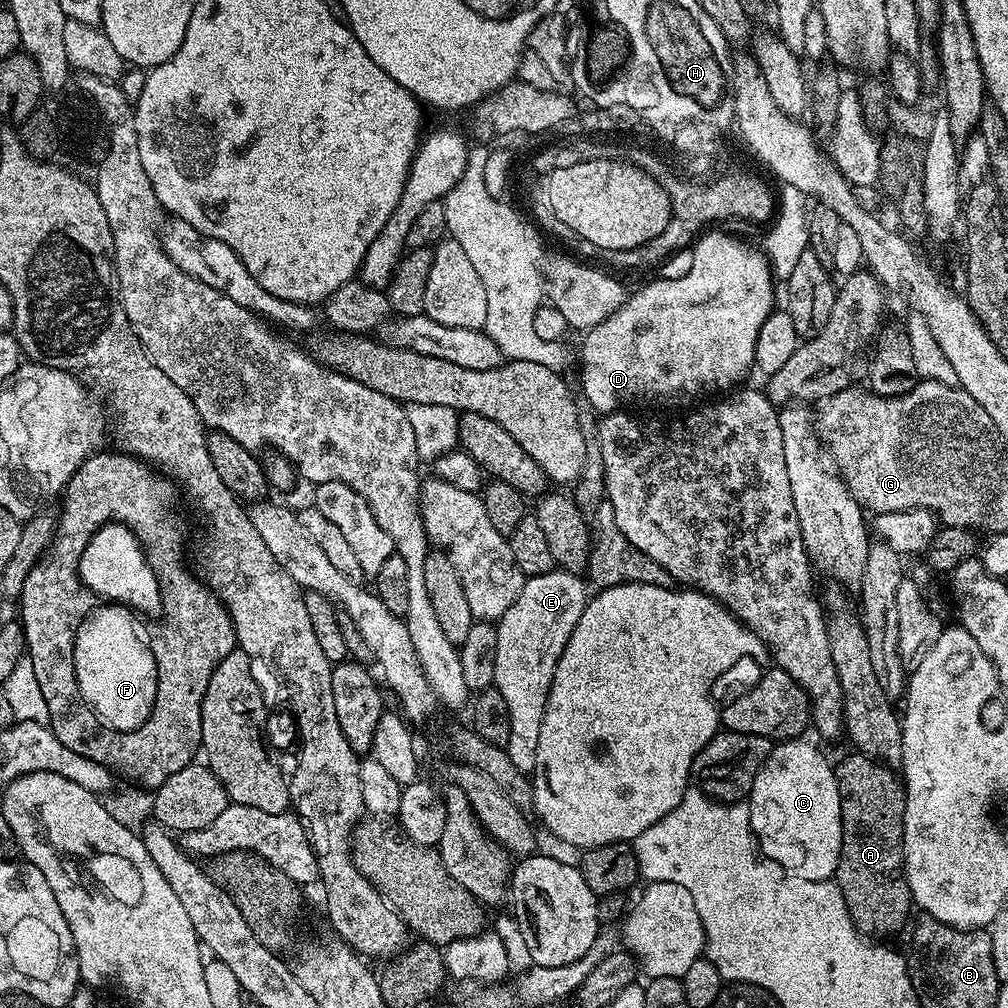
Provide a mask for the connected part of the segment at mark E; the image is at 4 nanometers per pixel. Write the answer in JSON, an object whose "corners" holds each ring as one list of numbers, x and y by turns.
{"corners":[[553,570,541,576,529,576,521,587,509,609,498,619,496,633,496,657,494,658,494,686,506,698,506,710,510,710,510,738,506,749,510,762,517,767,520,774,535,773,536,751,538,750,538,734,542,730,542,718,548,705,548,691,554,678,554,670,558,666,558,658,574,630,578,626,578,618,582,618,584,605,588,603,589,593,584,593,586,584,575,572]]}

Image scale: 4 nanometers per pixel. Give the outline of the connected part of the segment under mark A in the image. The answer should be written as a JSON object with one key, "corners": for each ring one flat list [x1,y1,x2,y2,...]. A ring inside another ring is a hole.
{"corners":[[851,754,845,758,841,764,835,765,836,781,838,782,838,790,841,794,840,809,842,810,842,826,844,833,842,834,842,850,840,851,840,861,836,867,836,875,834,877,837,886,842,890,842,898,846,898,846,906,850,910,850,918,854,922,854,926,858,929,861,936,869,938,880,938,876,936,892,936,904,923,908,920,908,915,914,912,912,903,912,895,910,894,910,886,904,877,904,790,901,781,898,779,891,767,885,766,881,761,874,760,870,756,861,756,859,754]]}

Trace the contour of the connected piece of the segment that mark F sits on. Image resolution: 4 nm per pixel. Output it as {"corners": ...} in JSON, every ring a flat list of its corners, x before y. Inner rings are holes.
{"corners":[[118,602,99,605,88,613,76,632,75,676,83,700,105,727,132,732,149,719,157,696,156,655,147,630]]}

